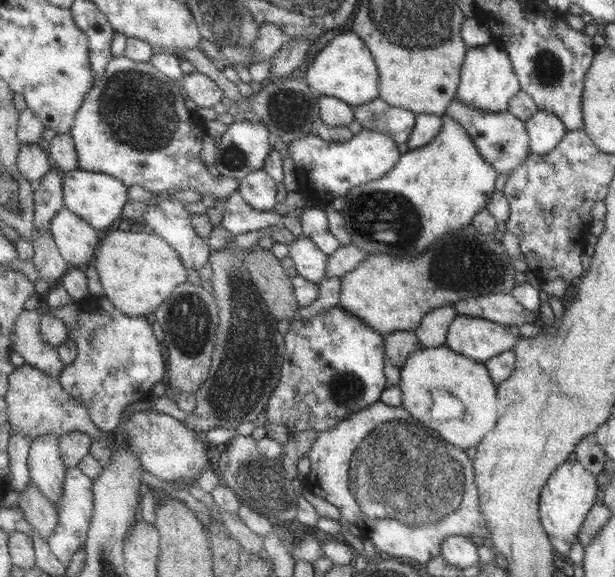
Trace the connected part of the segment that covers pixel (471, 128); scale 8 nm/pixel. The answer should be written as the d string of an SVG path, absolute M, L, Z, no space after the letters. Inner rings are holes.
M454 97L447 106L445 115L458 123L470 135L470 139L476 145L478 153L490 163L490 167L497 174L504 173L504 175L508 175L529 155L528 134L526 133L524 121L516 119L507 111L499 113L479 111L463 105L458 97Z

